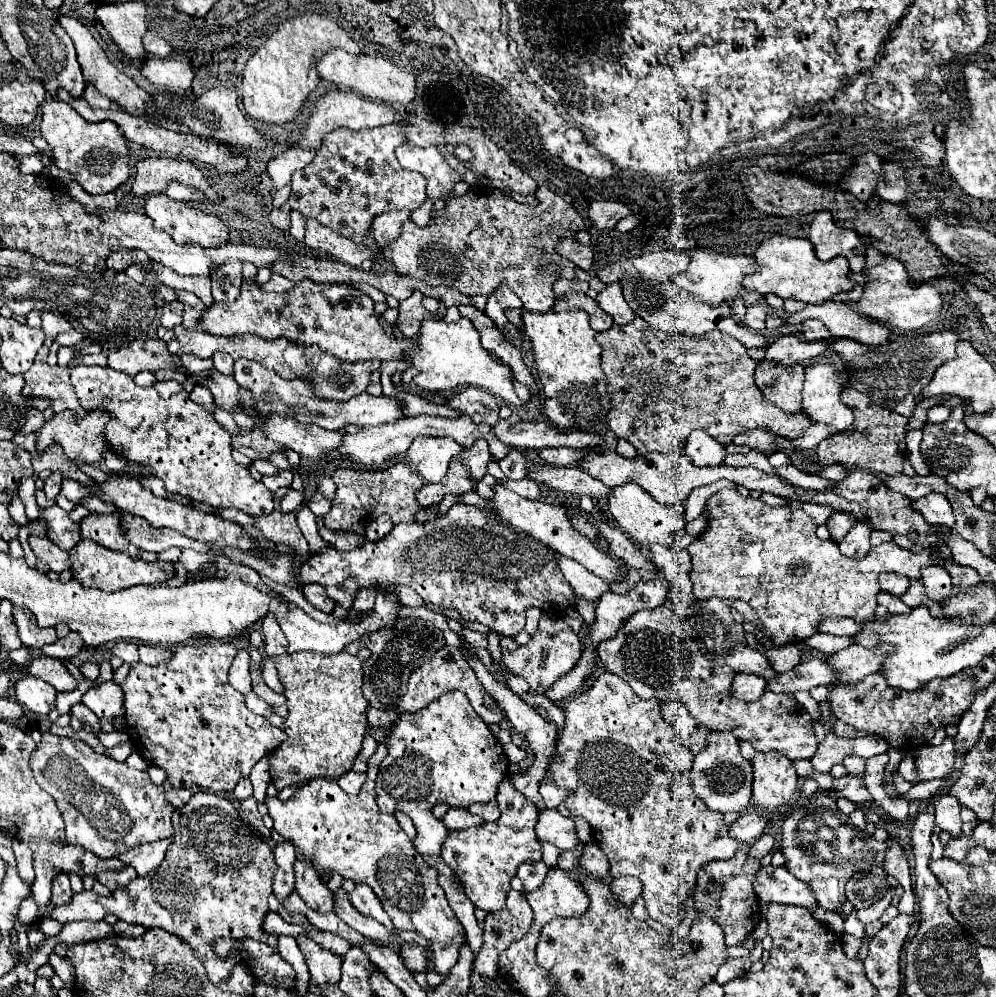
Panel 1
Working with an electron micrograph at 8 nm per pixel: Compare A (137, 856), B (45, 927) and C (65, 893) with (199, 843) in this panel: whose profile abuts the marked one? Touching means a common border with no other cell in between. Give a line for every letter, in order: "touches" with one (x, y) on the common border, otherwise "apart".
A: touches (160, 863)
B: touches (56, 920)
C: touches (65, 903)

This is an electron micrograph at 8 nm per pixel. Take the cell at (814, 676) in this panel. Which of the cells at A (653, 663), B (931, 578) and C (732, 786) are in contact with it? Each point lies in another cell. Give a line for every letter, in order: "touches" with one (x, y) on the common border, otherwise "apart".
A: touches (779, 692)
B: apart
C: apart

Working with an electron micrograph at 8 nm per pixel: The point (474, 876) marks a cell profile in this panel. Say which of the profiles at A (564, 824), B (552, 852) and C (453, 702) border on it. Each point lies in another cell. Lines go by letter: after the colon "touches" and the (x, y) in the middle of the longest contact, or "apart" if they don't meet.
A: touches (535, 830)
B: touches (542, 851)
C: touches (443, 842)

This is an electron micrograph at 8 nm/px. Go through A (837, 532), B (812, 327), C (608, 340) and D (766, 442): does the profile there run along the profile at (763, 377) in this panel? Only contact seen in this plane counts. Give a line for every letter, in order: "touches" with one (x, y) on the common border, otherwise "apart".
A: apart
B: apart
C: touches (768, 399)
D: apart

